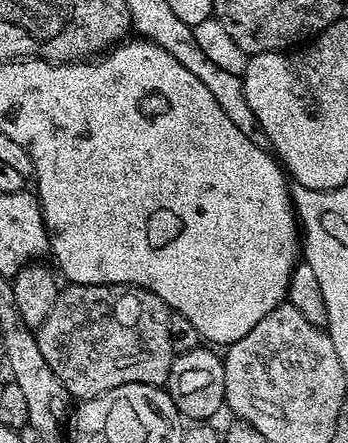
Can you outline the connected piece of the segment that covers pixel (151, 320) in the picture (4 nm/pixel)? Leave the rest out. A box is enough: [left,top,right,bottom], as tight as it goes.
[35,283,175,402]

